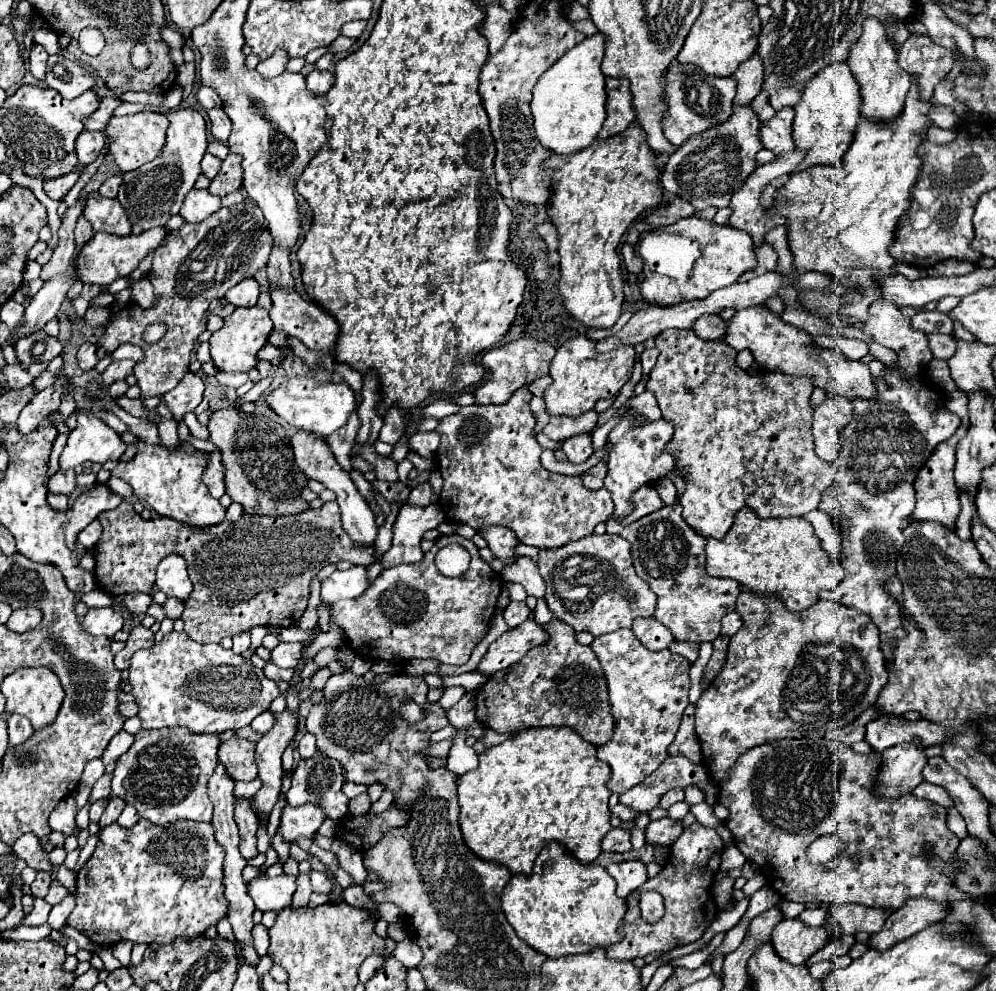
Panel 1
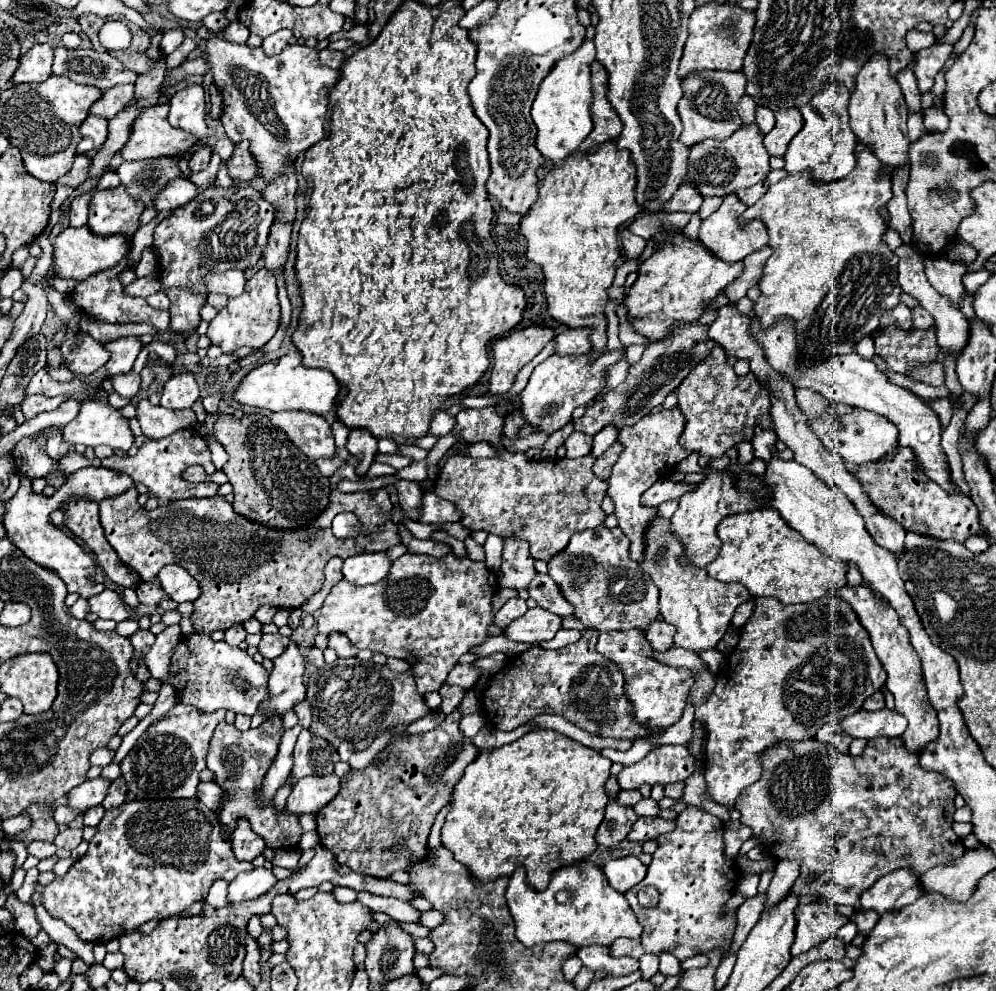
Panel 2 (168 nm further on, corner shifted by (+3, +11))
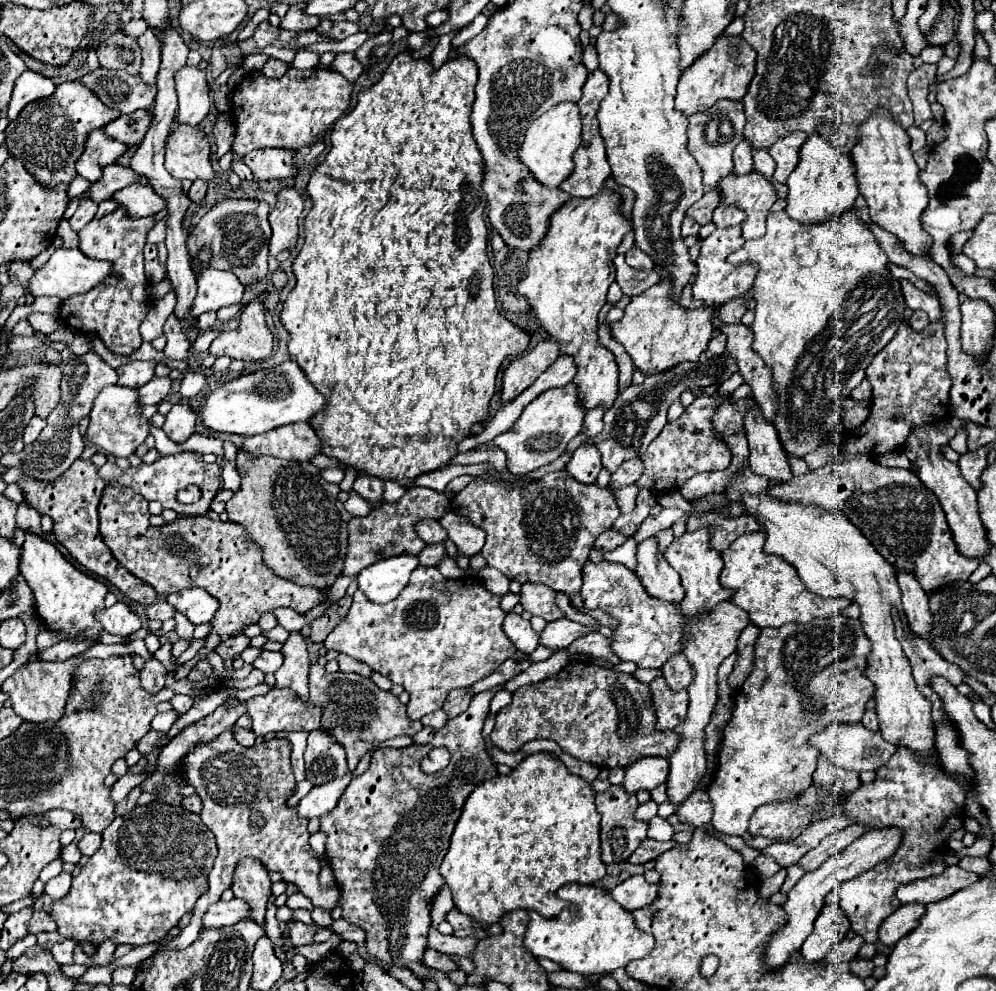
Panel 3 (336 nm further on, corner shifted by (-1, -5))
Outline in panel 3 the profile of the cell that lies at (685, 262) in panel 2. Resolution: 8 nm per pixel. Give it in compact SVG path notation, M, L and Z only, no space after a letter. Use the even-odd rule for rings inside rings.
M668 280L648 288L640 296L632 298L618 322L610 324L612 338L626 348L634 366L646 376L666 372L686 360L696 362L708 348L714 332L714 326L710 322L716 314L714 308L704 306L702 310L684 310L676 302L668 300L668 292L672 292L672 284L668 284Z

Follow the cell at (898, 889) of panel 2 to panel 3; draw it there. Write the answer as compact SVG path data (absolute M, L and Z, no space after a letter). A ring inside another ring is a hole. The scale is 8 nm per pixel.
M950 866L938 876L928 876L928 878L916 880L912 884L900 886L898 900L902 904L908 904L908 902L930 904L934 900L944 900L944 898L956 894L960 888L974 884L978 878L980 876L974 872L966 872L960 866Z

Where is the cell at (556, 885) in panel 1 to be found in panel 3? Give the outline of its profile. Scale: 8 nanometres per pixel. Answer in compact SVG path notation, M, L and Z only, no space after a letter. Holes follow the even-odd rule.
M566 884L558 890L564 907L560 916L544 920L536 912L530 914L524 948L536 958L548 958L558 962L568 972L610 974L616 968L624 968L628 962L644 958L654 948L654 936L642 932L634 924L634 916L624 910L608 890L584 884Z

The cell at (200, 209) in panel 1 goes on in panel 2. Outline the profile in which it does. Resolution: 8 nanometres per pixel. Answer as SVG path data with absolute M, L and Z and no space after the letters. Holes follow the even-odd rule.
M180 176L180 178L172 180L172 184L168 184L168 188L164 188L164 192L160 192L160 200L156 200L156 210L162 212L162 210L176 210L180 206L186 206L200 192L202 192L202 188L198 188L188 178Z

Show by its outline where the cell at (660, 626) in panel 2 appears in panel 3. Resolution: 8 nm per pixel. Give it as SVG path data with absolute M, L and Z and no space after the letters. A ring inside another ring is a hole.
M676 654L676 656L672 656L672 660L668 660L662 666L662 674L664 674L664 680L666 680L668 688L678 692L678 690L688 688L688 684L694 678L694 668L690 666L690 662L686 660L684 654Z

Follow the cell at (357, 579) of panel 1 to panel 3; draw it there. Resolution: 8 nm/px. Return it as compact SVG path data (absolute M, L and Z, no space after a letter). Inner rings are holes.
M400 554L400 556L392 556L370 564L356 578L358 578L360 590L372 602L390 602L408 584L408 578L418 564L420 564L418 556Z

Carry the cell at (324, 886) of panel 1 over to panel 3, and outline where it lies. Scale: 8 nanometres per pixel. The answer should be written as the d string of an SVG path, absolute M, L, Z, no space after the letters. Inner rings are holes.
M314 908L311 916L314 922L318 924L321 928L329 927L333 922L331 912L322 910L322 908Z

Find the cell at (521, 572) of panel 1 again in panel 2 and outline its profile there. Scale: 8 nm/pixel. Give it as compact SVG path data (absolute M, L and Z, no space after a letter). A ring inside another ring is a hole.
M536 574L528 586L528 594L540 608L546 608L558 616L574 617L574 607L564 600L564 596L560 596L556 582L548 574Z

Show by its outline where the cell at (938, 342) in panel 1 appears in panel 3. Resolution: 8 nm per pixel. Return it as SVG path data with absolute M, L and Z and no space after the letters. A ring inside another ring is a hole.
M916 310L912 316L910 316L910 326L916 330L916 332L920 332L922 328L926 328L928 326L928 314L924 312L924 310Z

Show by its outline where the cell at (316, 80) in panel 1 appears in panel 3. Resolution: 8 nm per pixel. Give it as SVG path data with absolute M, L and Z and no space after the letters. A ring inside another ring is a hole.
M350 52L350 54L338 54L332 64L334 64L336 72L340 72L350 82L356 82L358 76L364 72L364 66L356 60L354 52Z

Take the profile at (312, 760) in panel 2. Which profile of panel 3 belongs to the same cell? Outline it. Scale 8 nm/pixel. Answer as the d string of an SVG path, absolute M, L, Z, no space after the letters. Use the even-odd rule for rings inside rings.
M318 728L308 734L304 758L306 758L306 778L312 784L324 784L348 772L344 746L338 744L334 736L324 732L324 728Z

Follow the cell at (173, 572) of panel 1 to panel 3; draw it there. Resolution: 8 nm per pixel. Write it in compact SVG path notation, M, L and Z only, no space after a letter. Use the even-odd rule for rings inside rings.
M188 588L188 590L180 590L174 592L166 598L178 612L182 612L194 626L204 624L204 622L212 622L216 610L218 610L218 600L208 596L208 592L204 592L202 588Z

